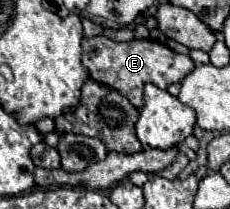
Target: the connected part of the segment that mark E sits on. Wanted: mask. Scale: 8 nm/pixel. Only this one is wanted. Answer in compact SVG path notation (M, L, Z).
M105 36L85 38L83 40L83 66L89 70L91 78L115 88L121 92L129 102L141 110L143 108L143 86L147 82L167 88L169 84L181 82L193 68L193 60L189 56L177 54L163 46L157 40L131 40L131 42L113 42Z

